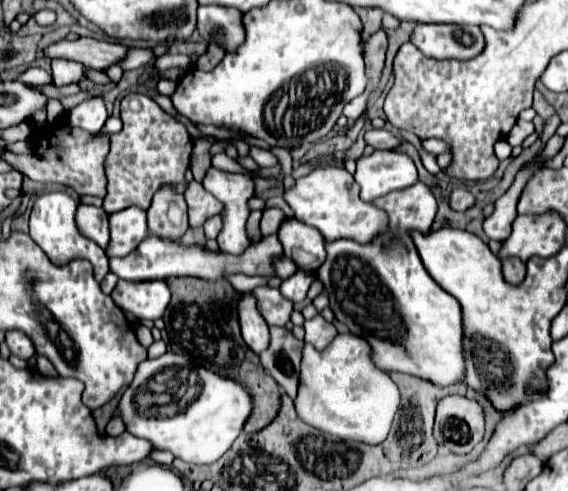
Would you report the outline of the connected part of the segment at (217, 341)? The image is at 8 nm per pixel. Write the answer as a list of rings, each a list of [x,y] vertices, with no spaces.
[[[168,278],[168,288],[172,292],[172,300],[168,310],[164,312],[166,332],[170,336],[170,348],[176,354],[184,354],[196,366],[210,368],[218,374],[234,378],[242,382],[254,396],[254,416],[244,426],[246,434],[256,434],[266,428],[274,416],[278,416],[278,408],[282,404],[282,388],[278,382],[262,368],[258,356],[246,346],[240,336],[238,322],[238,302],[242,298],[226,280],[202,280],[202,278]]]

